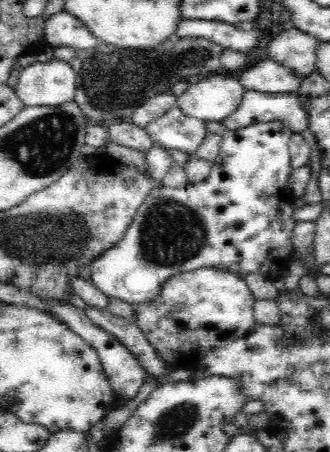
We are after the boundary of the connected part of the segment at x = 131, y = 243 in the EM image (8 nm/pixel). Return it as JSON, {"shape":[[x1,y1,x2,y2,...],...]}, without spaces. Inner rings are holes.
{"shape":[[265,121,225,131,220,153,210,162,209,175,203,181,177,188,163,184,153,186,119,244,91,263,91,283,108,297,139,304,159,295,161,285,171,276,200,268,216,268,241,277,252,273,272,280,284,277,295,255,291,235,297,227,293,218,297,197,288,186,289,176,294,170,288,148,291,135,292,131,280,121]]}

